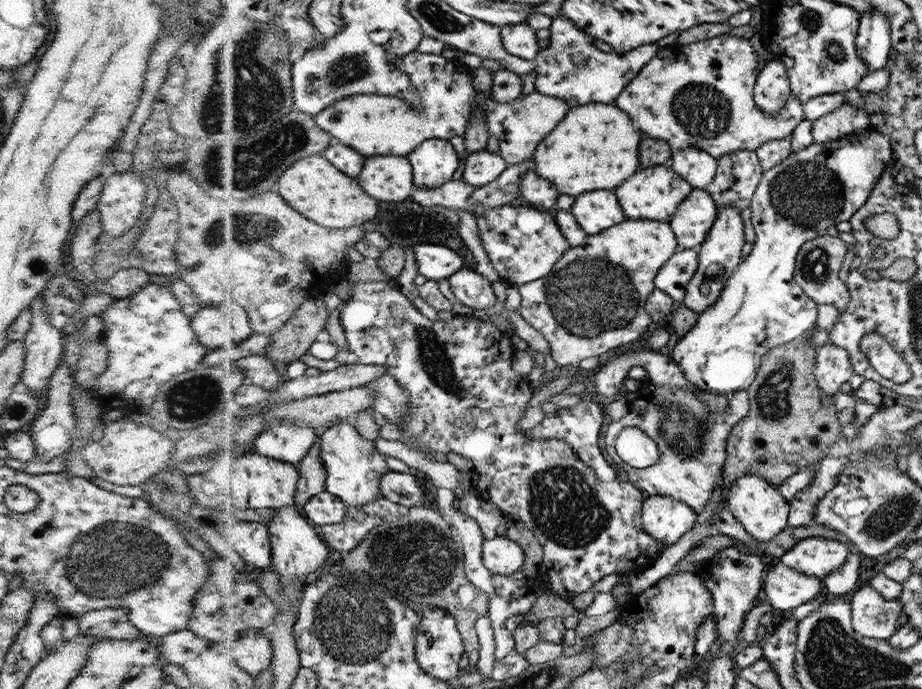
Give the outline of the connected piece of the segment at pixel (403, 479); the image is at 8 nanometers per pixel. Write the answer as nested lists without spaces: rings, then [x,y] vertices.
[[[388,471],[388,475],[382,479],[382,492],[394,503],[412,509],[420,509],[420,504],[424,500],[418,473]]]

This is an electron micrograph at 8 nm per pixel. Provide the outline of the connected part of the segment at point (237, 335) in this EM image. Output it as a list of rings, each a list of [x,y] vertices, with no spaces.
[[[236,301],[203,307],[191,317],[192,329],[207,349],[242,344],[254,333],[248,311]]]

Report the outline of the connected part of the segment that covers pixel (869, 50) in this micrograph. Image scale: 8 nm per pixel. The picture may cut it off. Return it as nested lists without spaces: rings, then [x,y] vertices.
[[[872,8],[860,15],[856,50],[864,60],[868,72],[884,68],[893,57],[892,42],[890,41],[890,24],[884,12]]]

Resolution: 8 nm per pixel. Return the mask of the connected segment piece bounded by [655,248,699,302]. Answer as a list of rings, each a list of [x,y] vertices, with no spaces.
[[[680,248],[668,259],[668,268],[660,272],[655,288],[667,292],[674,300],[683,302],[686,284],[694,278],[699,266],[698,248]]]

